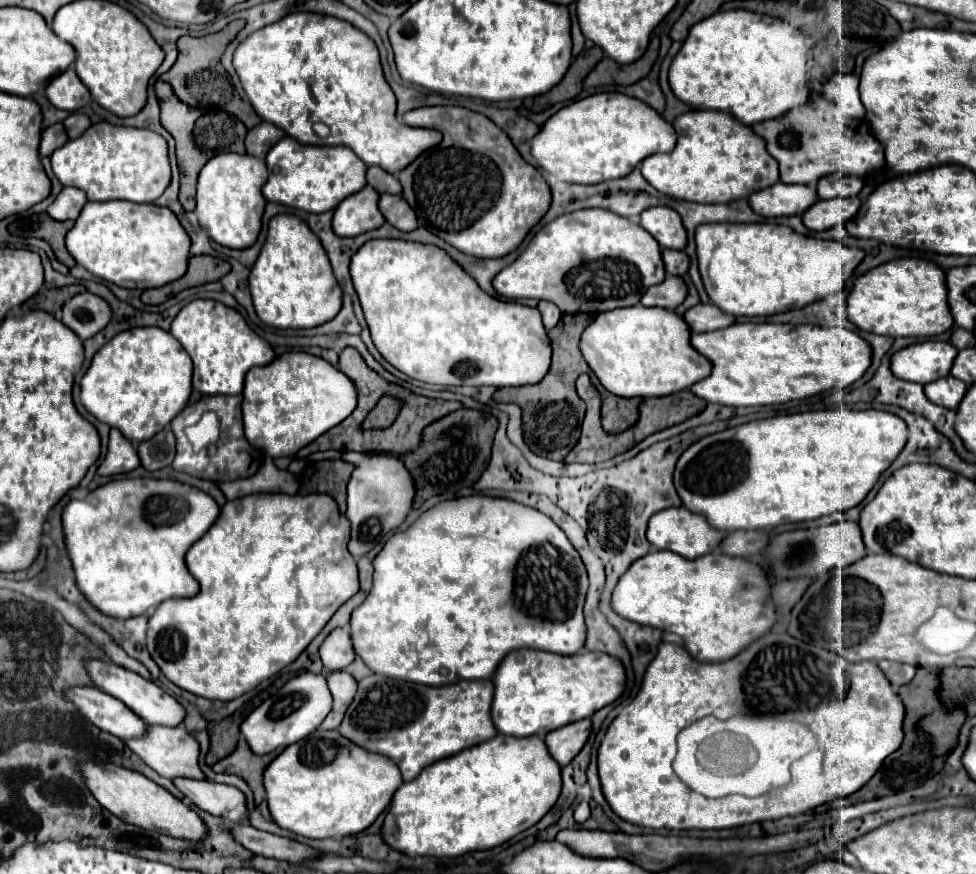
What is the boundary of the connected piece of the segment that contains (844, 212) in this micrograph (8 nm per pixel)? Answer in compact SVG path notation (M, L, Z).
M831 198L831 200L817 200L805 214L803 224L813 232L829 230L843 220L849 220L857 214L861 202L859 198Z

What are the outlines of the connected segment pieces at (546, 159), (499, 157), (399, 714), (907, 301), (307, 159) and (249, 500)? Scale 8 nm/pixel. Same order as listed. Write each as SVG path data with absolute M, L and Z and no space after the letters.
M603 92L593 94L589 98L571 102L569 106L561 108L557 114L553 114L539 130L539 134L531 140L531 154L539 162L543 170L553 174L559 180L571 182L571 184L599 184L605 180L623 178L629 174L643 158L655 154L655 152L671 152L677 142L677 134L669 122L665 122L653 108L643 104L637 98L629 98L625 94L615 92Z
M461 106L415 108L403 114L403 122L407 126L439 130L443 134L443 148L451 144L451 158L415 160L397 174L403 188L401 194L415 210L419 226L431 230L435 236L443 238L459 252L475 258L501 258L513 252L549 208L549 186L545 184L539 170L535 170L519 156L509 136L499 126L495 126L483 114L471 112L467 108Z
M379 674L359 680L357 694L337 728L343 738L367 752L387 756L397 764L403 782L413 780L425 766L453 756L469 746L491 740L497 730L489 718L493 682L455 682L453 686L417 686Z
M895 258L865 272L855 280L845 308L849 322L859 330L891 338L939 336L953 326L947 306L945 272L923 258Z
M285 136L267 158L269 180L263 186L263 196L267 202L277 202L311 214L321 214L333 210L347 196L359 192L365 186L367 166L345 146L305 146L297 140Z
M251 494L239 500L231 500L223 506L221 516L217 522L207 530L207 534L197 540L189 552L187 552L187 568L195 576L195 580L201 584L201 590L197 596L191 600L167 600L161 602L155 610L155 614L149 618L147 626L147 650L155 664L161 668L161 672L171 680L175 686L195 694L203 696L207 700L221 700L229 702L239 698L241 694L253 690L257 684L263 680L271 678L279 670L283 670L287 664L291 664L305 648L307 644L321 632L321 628L329 622L329 618L335 614L335 610L345 604L357 590L359 590L359 580L357 580L357 564L353 556L347 552L347 542L349 542L349 522L345 522L345 516L339 512L335 500L325 494L309 494L309 496L289 496L289 494Z

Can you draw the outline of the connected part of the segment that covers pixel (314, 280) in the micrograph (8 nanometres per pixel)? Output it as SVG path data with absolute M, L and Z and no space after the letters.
M277 214L269 222L267 238L249 274L249 292L261 322L273 328L315 328L329 322L341 310L341 288L331 272L329 258L309 226L293 214Z

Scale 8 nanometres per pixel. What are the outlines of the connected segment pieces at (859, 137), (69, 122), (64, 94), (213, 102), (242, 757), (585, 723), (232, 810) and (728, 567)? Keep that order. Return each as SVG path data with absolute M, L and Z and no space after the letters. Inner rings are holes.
M815 96L807 104L791 112L801 112L801 148L797 150L783 148L779 146L779 140L777 140L783 128L789 128L791 124L787 118L765 120L765 122L757 122L751 126L753 132L767 142L767 152L779 162L781 182L809 186L811 182L815 184L825 174L833 174L833 172L847 172L851 176L863 178L869 172L885 166L883 146L873 138L869 126L865 122L853 122L847 126L839 124L835 120L835 106L827 98Z
M75 112L75 114L71 114L71 116L67 116L65 120L63 120L63 126L65 126L65 130L67 130L67 136L69 136L69 140L73 140L73 138L77 138L85 128L89 128L89 118L85 116L85 114L79 114L79 112Z
M67 68L63 74L55 76L45 88L45 96L55 108L69 112L83 108L91 100L89 90L81 84L73 68Z
M235 20L231 24L227 24L223 30L215 32L215 34L207 34L203 38L191 38L191 36L181 36L177 40L177 50L179 50L179 56L177 56L177 62L173 64L173 68L169 72L165 72L159 80L163 82L169 82L175 96L193 106L193 108L211 108L211 106L219 106L221 110L237 116L247 128L253 128L261 122L261 118L251 110L249 102L239 98L237 92L233 90L231 82L229 82L229 76L225 70L221 70L221 64L219 64L219 58L221 54L225 52L227 44L237 36L237 32L241 30L243 22L241 20Z
M241 738L235 752L231 752L227 758L223 758L221 762L217 762L213 766L215 772L225 772L225 774L235 774L239 778L243 778L249 788L253 790L253 798L255 804L261 804L265 798L265 790L263 790L263 770L269 766L269 762L279 754L281 750L275 750L273 754L267 756L257 756L253 752L249 752L247 742Z
M589 718L549 732L545 738L545 744L547 744L551 758L559 766L567 766L579 754L583 744L587 742L589 732L591 732L591 720Z
M173 778L171 782L197 808L213 816L221 816L233 824L247 822L245 796L235 786L217 784L209 780L193 780L193 778Z
M669 550L649 552L629 566L619 578L611 594L611 608L625 620L641 626L669 630L683 638L685 650L699 662L721 662L739 654L749 642L765 634L773 626L773 606L767 602L769 582L767 574L745 558L729 558L721 552L711 552L695 560L685 560Z

